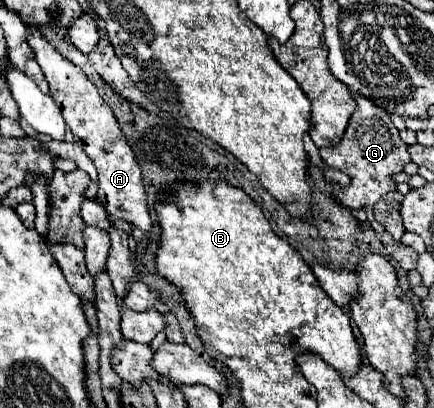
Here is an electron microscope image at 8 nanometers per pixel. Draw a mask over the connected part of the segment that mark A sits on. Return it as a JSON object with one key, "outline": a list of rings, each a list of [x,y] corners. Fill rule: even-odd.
{"outline":[[[29,27],[27,33],[27,43],[35,53],[35,59],[39,67],[43,69],[45,79],[49,83],[49,93],[59,105],[65,123],[69,125],[75,143],[83,147],[87,157],[93,161],[97,167],[99,175],[99,201],[107,209],[107,213],[125,219],[127,223],[151,231],[151,219],[149,219],[149,209],[147,209],[147,199],[145,199],[145,189],[143,189],[143,179],[141,179],[141,169],[137,167],[137,159],[125,143],[125,137],[121,135],[121,126],[115,119],[113,111],[99,95],[97,88],[77,65],[67,61],[45,37],[37,27]]]}

